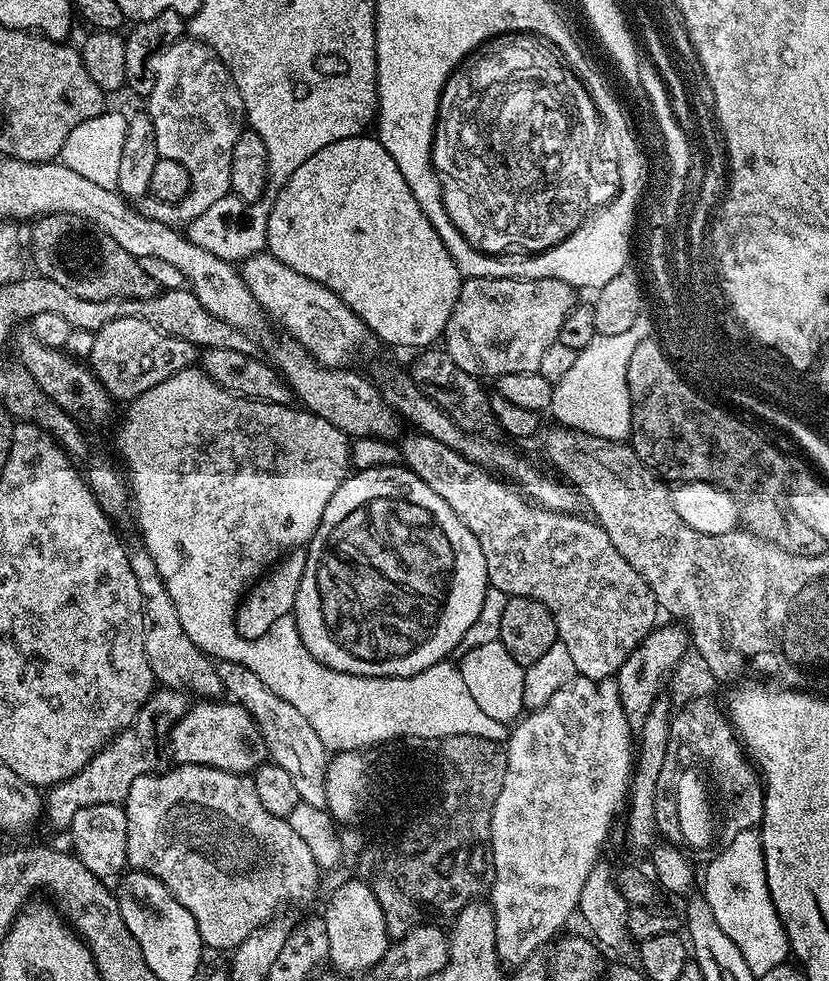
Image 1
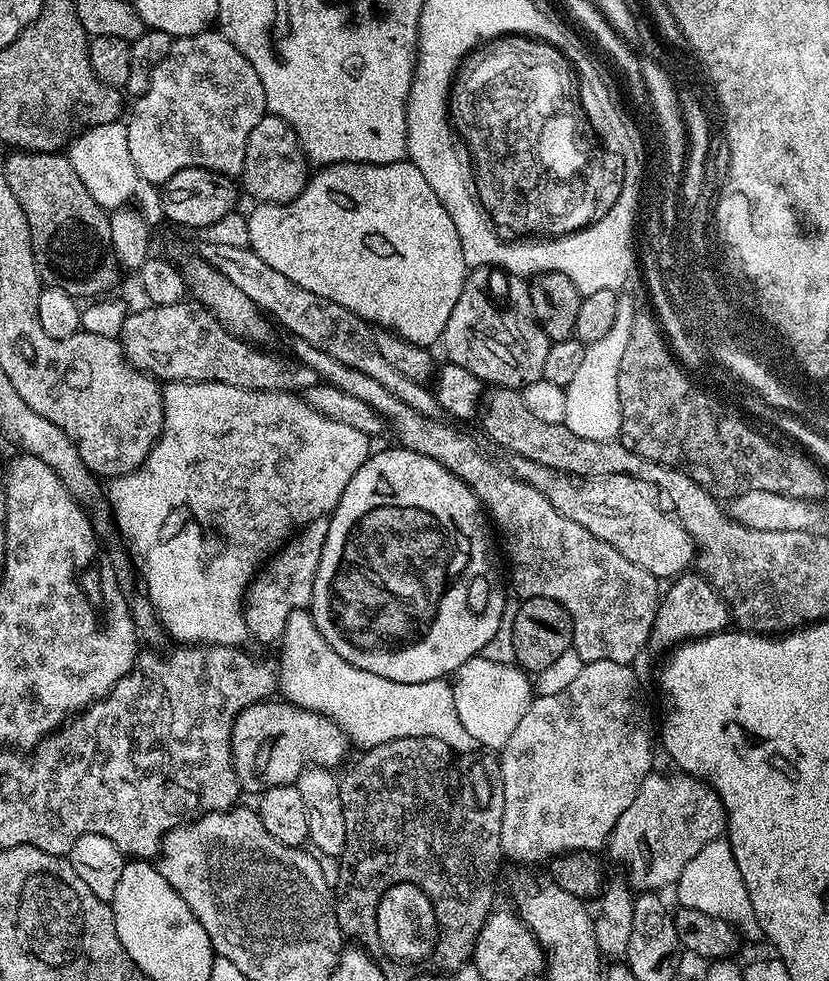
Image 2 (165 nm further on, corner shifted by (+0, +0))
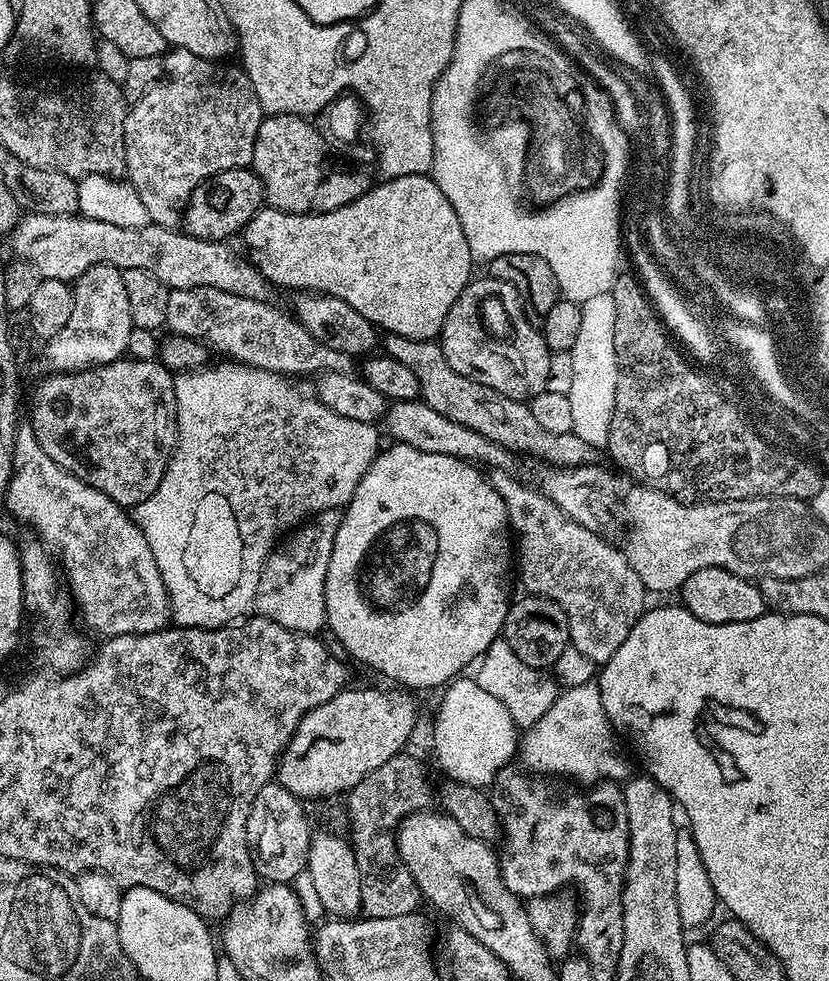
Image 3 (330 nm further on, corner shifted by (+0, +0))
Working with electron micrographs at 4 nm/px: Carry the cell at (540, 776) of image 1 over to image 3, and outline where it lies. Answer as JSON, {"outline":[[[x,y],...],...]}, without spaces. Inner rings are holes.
{"outline":[[[591,682],[564,688],[557,695],[550,710],[546,710],[546,714],[542,714],[542,718],[523,733],[518,744],[518,756],[524,759],[523,767],[533,774],[569,776],[572,780],[581,780],[584,786],[620,782],[629,772],[627,762],[616,749],[615,735],[614,726],[606,718],[599,687]]]}

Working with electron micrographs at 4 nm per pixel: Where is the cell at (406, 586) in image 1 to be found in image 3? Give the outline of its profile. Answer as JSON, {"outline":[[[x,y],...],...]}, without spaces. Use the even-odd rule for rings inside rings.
{"outline":[[[393,443],[392,448],[385,447],[383,451],[377,455],[374,463],[366,470],[366,474],[362,478],[362,482],[358,482],[358,490],[354,490],[354,494],[350,498],[350,502],[343,509],[340,517],[340,525],[338,526],[338,534],[334,534],[334,550],[330,554],[330,570],[326,570],[326,621],[327,631],[332,631],[336,635],[336,640],[357,660],[360,664],[365,664],[368,668],[373,668],[376,672],[381,672],[385,676],[385,681],[391,682],[396,686],[403,686],[408,690],[417,690],[416,688],[436,688],[447,685],[449,682],[457,679],[461,675],[460,672],[467,664],[475,665],[480,657],[484,655],[485,650],[492,645],[495,640],[501,639],[504,631],[504,619],[508,613],[508,605],[510,603],[510,595],[508,596],[508,544],[510,548],[510,525],[508,523],[508,511],[502,502],[502,498],[498,494],[498,490],[494,490],[491,479],[487,475],[476,469],[475,463],[459,460],[457,456],[450,454],[426,454],[426,450],[414,450],[405,444]]]}

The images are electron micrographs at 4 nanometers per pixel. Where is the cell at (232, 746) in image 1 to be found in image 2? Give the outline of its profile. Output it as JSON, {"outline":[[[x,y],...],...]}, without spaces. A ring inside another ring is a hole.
{"outline":[[[280,698],[246,706],[246,710],[238,714],[232,731],[232,761],[245,793],[262,794],[267,788],[295,784],[306,768],[339,769],[339,764],[345,763],[348,748],[348,735],[328,716]]]}

